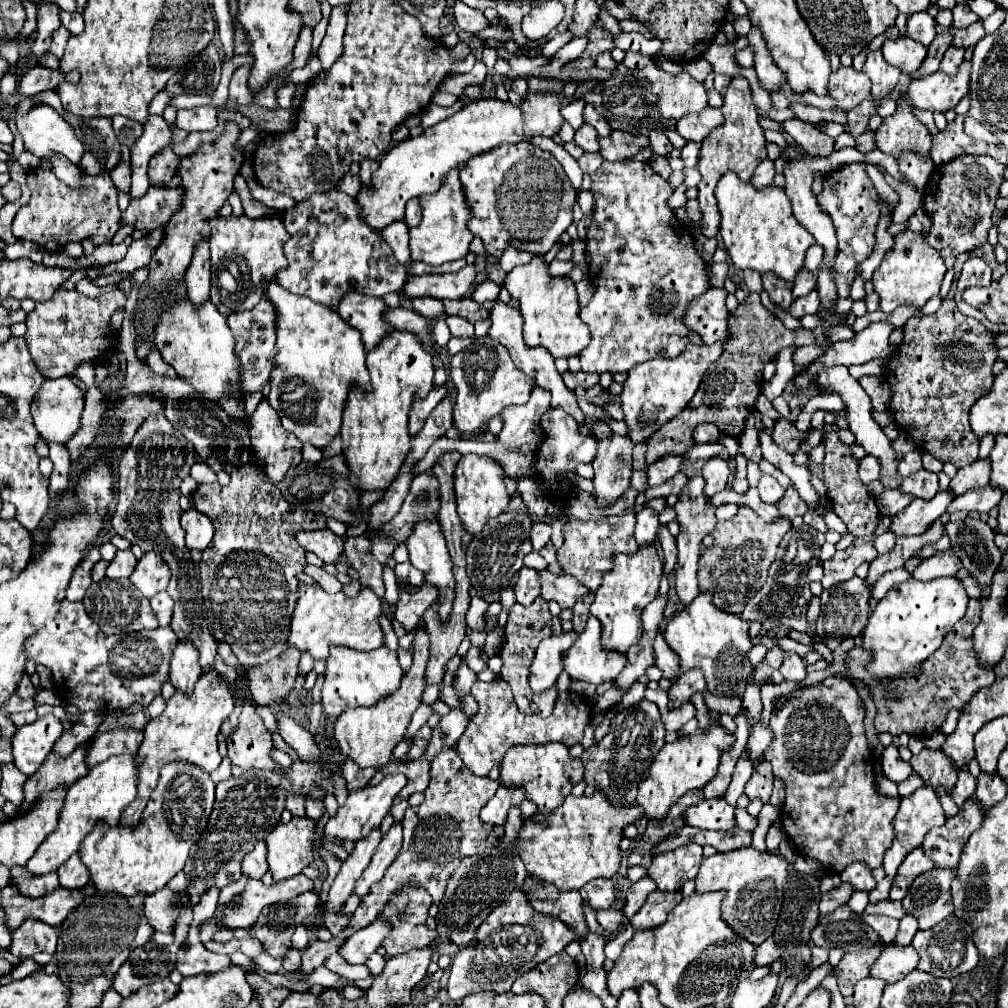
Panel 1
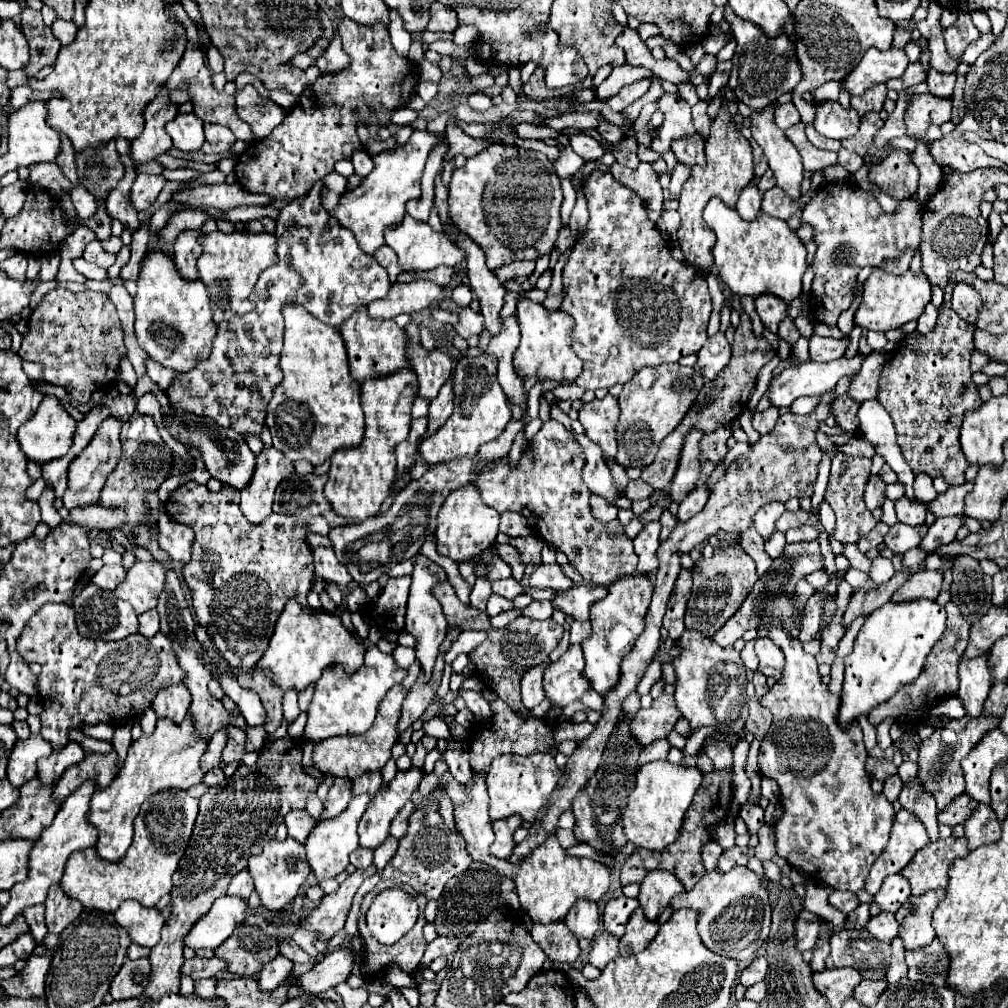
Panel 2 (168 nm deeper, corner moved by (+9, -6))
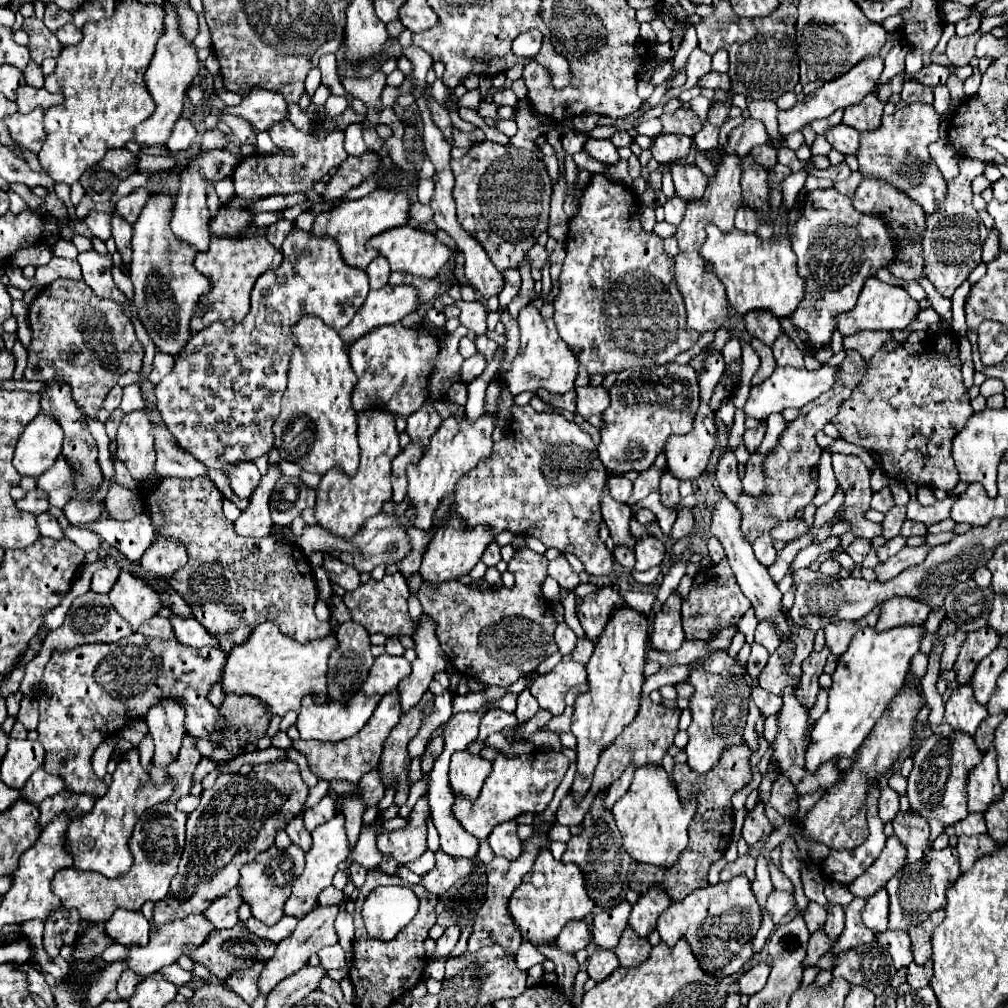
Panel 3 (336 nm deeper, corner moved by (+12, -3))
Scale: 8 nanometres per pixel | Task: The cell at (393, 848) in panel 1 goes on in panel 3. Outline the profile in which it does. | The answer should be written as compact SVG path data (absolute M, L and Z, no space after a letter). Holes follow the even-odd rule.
M316 906L308 916L304 916L302 920L298 920L296 930L288 938L284 938L278 944L274 956L264 962L264 970L262 970L260 978L258 978L258 990L260 990L260 994L268 994L280 980L292 976L302 966L306 966L308 958L312 954L316 954L320 948L336 944L336 940L338 940L336 932L334 932L334 920L336 920L336 916L338 916L338 908L336 906L326 906L326 908L324 906Z

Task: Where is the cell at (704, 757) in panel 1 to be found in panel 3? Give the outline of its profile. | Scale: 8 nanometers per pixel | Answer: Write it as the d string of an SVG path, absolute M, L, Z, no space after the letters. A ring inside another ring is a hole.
M638 768L632 778L630 790L612 808L612 816L630 858L658 868L672 868L678 862L680 852L688 844L688 824L692 822L694 812L694 798L682 804L676 786L668 778L664 768Z

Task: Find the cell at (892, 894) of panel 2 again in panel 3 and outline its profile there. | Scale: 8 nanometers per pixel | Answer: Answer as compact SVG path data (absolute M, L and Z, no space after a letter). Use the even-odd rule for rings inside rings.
M884 888L882 892L876 892L876 896L868 898L862 910L862 922L874 934L880 934L888 928L888 894Z

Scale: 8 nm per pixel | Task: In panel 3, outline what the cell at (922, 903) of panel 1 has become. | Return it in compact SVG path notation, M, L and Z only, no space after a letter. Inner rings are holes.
M944 910L934 912L920 928L912 928L910 938L912 938L912 952L914 952L914 962L916 964L926 964L932 958L932 932L934 928L944 920Z

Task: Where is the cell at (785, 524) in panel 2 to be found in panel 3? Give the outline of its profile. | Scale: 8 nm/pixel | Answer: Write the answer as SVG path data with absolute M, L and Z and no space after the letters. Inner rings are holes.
M794 518L794 520L788 520L788 524L780 524L780 528L774 528L774 530L770 532L770 536L772 536L774 540L782 540L782 542L788 544L788 542L800 538L800 536L806 534L806 532L808 532L806 522Z

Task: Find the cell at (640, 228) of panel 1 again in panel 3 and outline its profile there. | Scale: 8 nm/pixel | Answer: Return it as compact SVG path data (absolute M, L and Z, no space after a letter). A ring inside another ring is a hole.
M594 174L576 216L568 224L566 260L560 274L560 294L554 302L554 322L560 338L580 348L578 360L586 366L588 374L618 374L624 368L670 364L700 338L698 332L686 330L684 300L676 284L672 284L672 256L664 252L662 238L642 230L638 212L638 198L630 188L608 180L604 174Z

